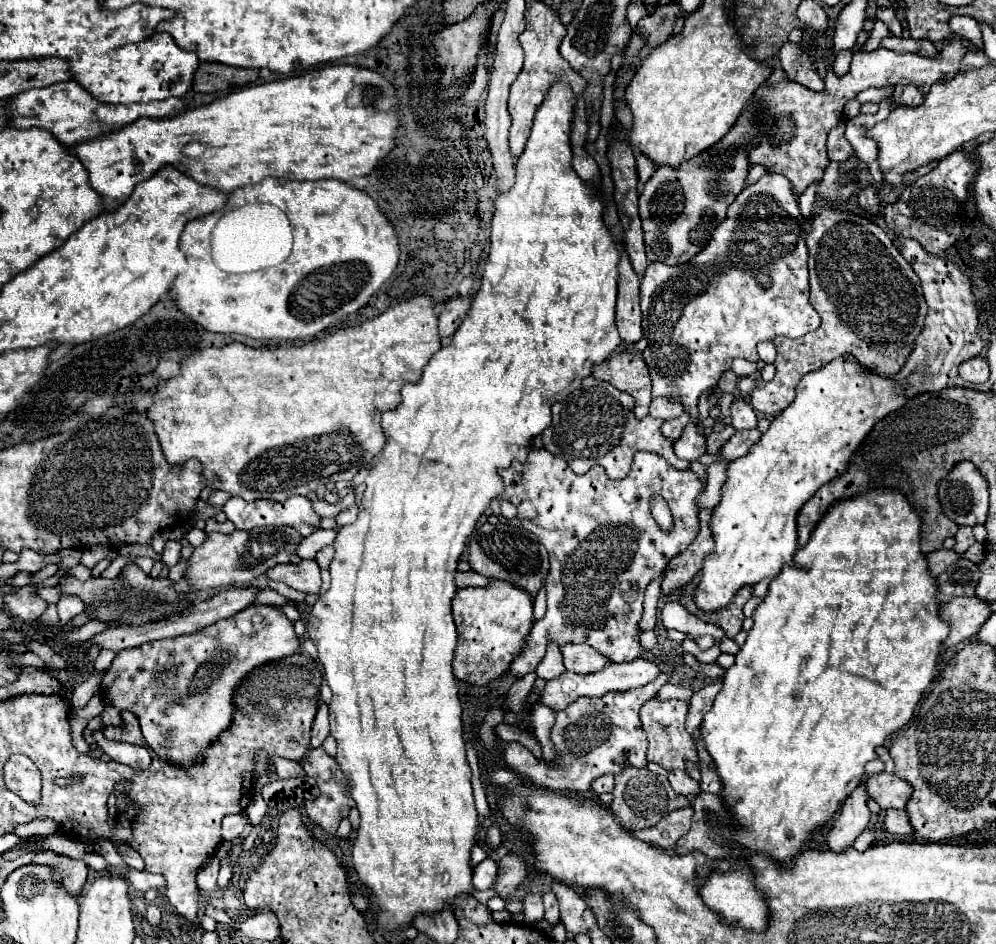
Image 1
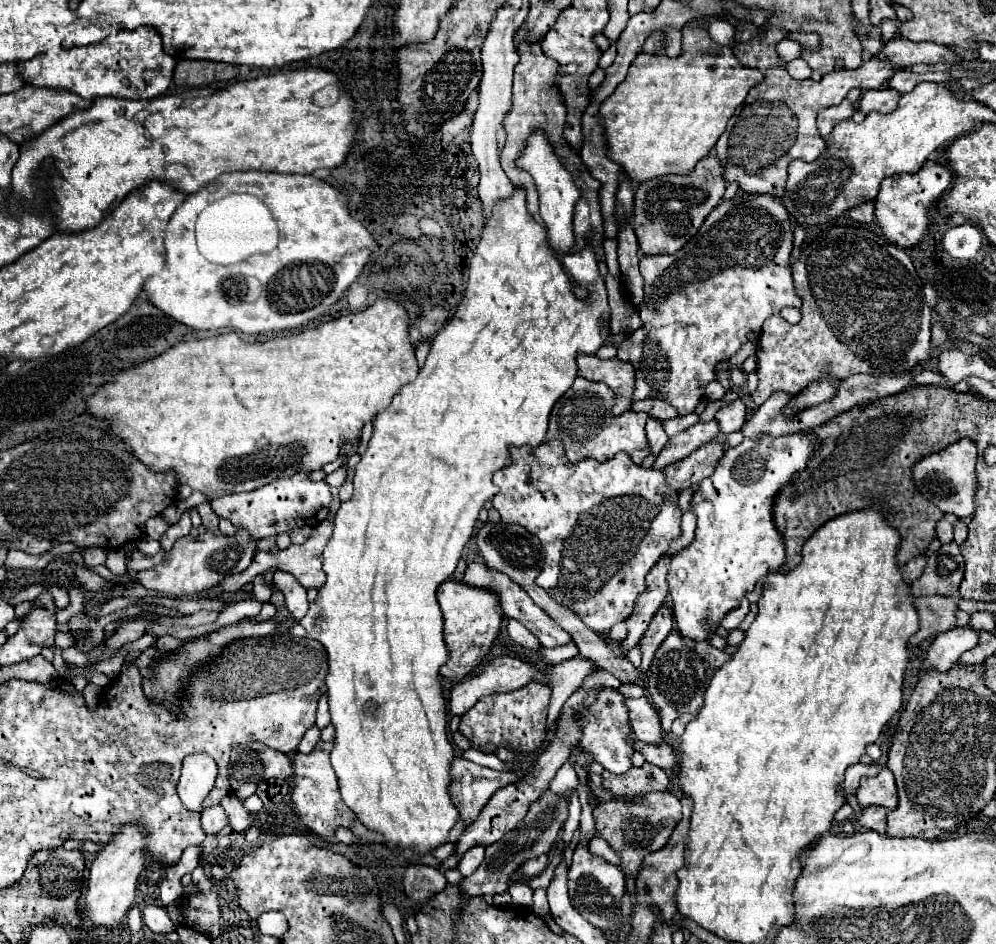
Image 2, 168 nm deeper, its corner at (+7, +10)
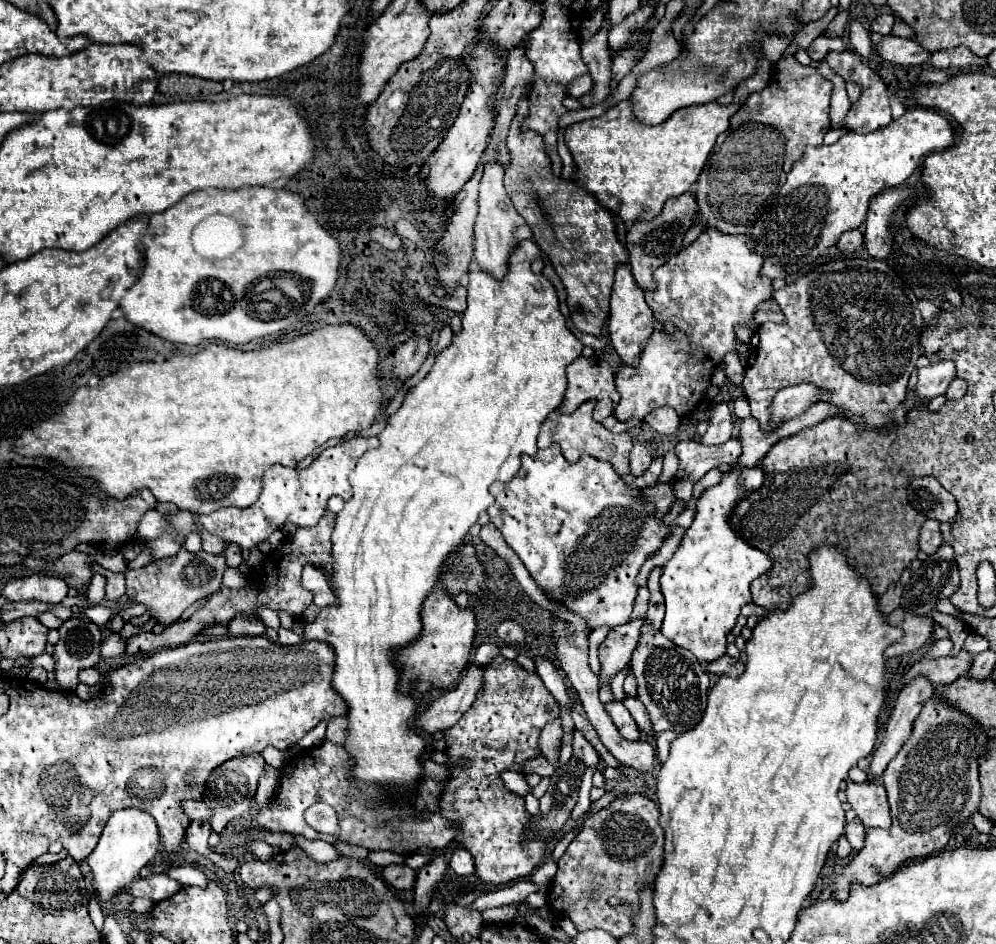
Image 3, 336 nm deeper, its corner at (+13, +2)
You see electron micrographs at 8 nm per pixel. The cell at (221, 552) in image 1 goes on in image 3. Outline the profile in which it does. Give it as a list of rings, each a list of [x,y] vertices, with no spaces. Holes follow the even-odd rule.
[[[185,548],[175,558],[165,558],[159,562],[151,562],[139,570],[127,570],[127,596],[139,604],[145,604],[149,608],[151,620],[161,626],[175,624],[181,614],[197,600],[215,594],[215,590],[221,588],[221,576],[227,570],[225,556],[213,556],[207,552],[191,554]]]

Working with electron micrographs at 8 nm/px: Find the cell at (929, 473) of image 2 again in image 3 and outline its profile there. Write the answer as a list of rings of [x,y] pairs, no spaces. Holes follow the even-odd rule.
[[[913,478],[907,498],[919,514],[937,522],[949,522],[957,514],[955,498],[935,478]]]

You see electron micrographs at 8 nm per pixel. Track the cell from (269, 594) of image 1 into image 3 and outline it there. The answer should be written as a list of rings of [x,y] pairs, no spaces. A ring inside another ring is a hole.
[[[112,633],[101,644],[101,658],[111,658],[122,654],[125,650],[125,639],[118,633]]]

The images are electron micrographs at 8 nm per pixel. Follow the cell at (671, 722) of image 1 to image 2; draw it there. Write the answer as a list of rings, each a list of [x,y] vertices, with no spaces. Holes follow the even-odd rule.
[[[647,696],[629,698],[627,710],[629,710],[629,720],[631,720],[633,734],[637,740],[641,740],[645,744],[661,744],[663,742],[659,710],[655,708],[653,702],[649,702]]]

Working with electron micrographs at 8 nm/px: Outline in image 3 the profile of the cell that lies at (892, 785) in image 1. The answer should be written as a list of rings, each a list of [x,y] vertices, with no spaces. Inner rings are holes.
[[[847,782],[845,796],[847,796],[847,802],[857,812],[857,818],[863,822],[865,828],[891,826],[887,794],[885,794],[885,788],[881,784]]]

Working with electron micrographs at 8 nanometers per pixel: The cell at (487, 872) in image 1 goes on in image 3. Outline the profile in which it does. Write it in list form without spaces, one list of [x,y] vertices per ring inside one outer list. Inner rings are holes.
[[[455,848],[455,850],[453,850],[449,866],[451,866],[451,870],[453,870],[457,876],[471,876],[471,874],[475,872],[475,868],[473,868],[473,858],[471,858],[471,854],[469,854],[465,848]]]

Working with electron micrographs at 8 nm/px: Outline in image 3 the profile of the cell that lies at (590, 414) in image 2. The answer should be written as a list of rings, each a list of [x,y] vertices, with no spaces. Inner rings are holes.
[[[587,400],[573,414],[551,412],[545,418],[543,426],[541,426],[541,432],[539,432],[539,438],[537,438],[537,446],[539,448],[549,448],[553,442],[557,442],[561,446],[561,450],[563,450],[563,456],[569,462],[577,462],[581,454],[589,454],[589,456],[593,456],[597,460],[609,462],[619,476],[627,476],[629,474],[629,462],[627,462],[627,458],[629,458],[629,452],[633,448],[631,436],[627,432],[613,434],[607,428],[603,428],[599,422],[593,420],[593,416],[591,416],[593,408],[595,408],[595,402]]]

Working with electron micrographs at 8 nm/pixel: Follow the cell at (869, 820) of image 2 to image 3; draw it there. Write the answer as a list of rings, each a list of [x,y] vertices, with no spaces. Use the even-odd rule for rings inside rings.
[[[859,818],[851,820],[845,824],[845,838],[849,840],[849,844],[859,850],[863,846],[863,838],[865,838],[865,826],[859,822]]]

